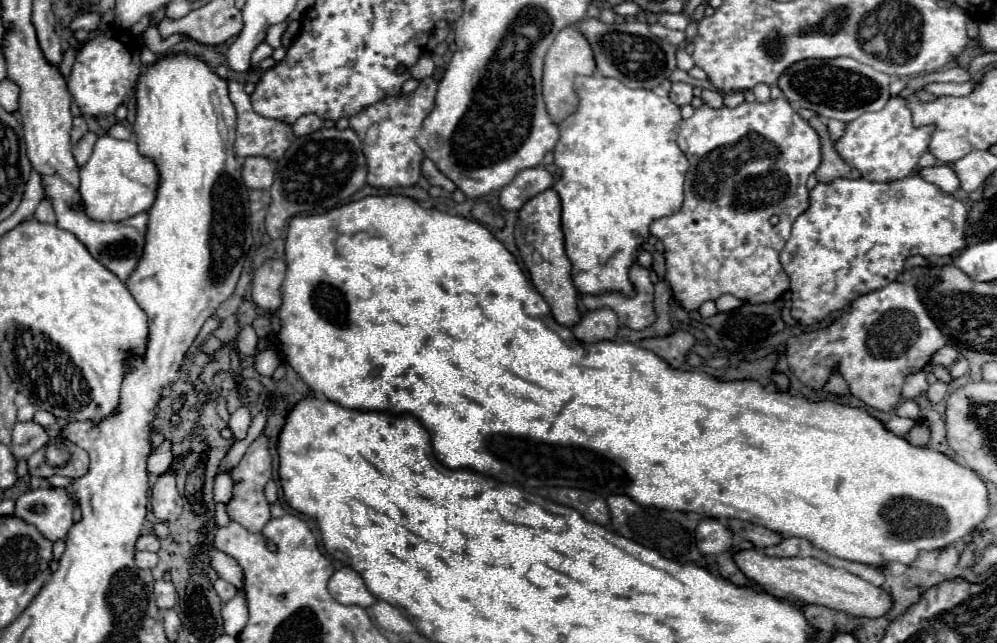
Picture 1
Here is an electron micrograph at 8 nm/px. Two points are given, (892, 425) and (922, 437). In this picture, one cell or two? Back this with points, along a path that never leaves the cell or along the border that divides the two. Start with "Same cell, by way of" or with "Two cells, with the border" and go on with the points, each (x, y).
Two cells, with the border (904, 438), (910, 432), (910, 429), (912, 429), (912, 427), (914, 427), (914, 425), (916, 425), (918, 421)

